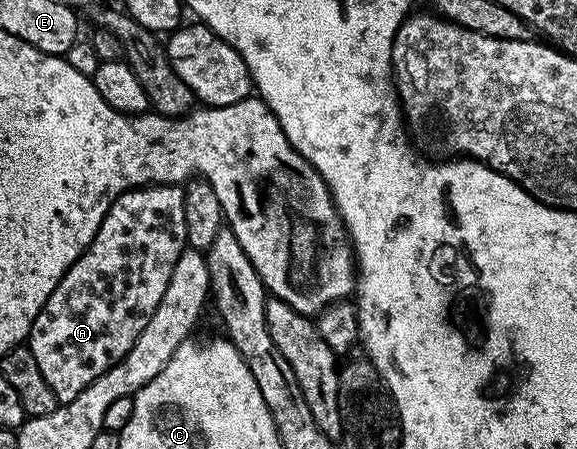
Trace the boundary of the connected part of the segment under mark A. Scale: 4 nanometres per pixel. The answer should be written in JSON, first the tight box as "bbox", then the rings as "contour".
{"bbox":[30,185,186,404],"contour":[[[181,185],[126,190],[110,205],[89,248],[70,265],[30,329],[30,351],[36,356],[36,364],[40,364],[48,388],[52,388],[60,404],[76,400],[92,380],[104,376],[104,372],[115,366],[130,351],[132,344],[136,344],[136,336],[140,336],[148,320],[152,320],[152,312],[156,312],[156,304],[164,297],[172,270],[185,249],[186,217]]]}

